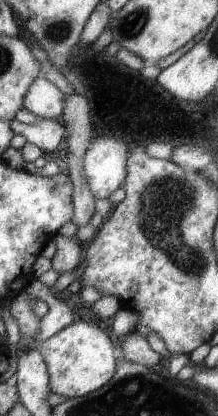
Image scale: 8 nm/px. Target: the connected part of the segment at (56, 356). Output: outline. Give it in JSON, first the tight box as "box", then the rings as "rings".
{"box":[34,320,121,399],"rings":[[[83,320],[70,322],[34,347],[46,364],[50,391],[66,399],[85,396],[106,384],[114,375],[116,360],[121,354],[121,349],[110,342],[104,330]]]}

